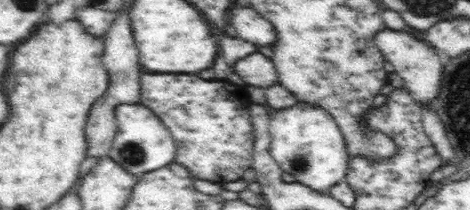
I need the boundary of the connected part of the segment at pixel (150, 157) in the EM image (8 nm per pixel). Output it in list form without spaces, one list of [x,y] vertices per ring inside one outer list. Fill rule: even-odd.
[[[141,103],[134,106],[123,105],[115,110],[116,134],[108,155],[123,166],[131,175],[141,172],[149,173],[169,166],[174,162],[176,145],[171,132],[160,122],[160,119]]]

